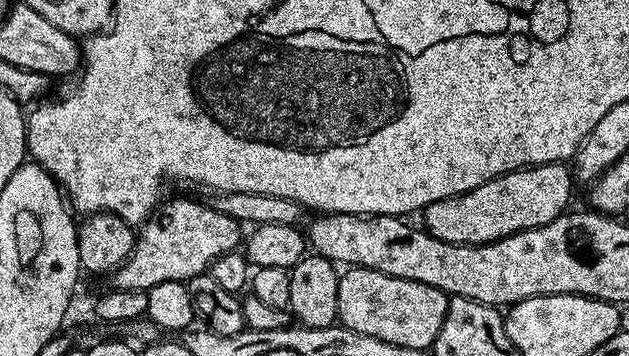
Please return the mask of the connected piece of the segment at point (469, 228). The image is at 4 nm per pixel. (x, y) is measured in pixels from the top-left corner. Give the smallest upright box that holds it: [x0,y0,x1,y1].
[423,163,575,247]

